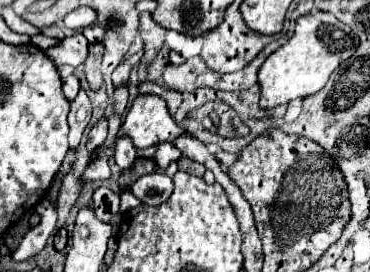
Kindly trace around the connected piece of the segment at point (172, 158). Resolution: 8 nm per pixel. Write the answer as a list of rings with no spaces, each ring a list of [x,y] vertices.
[[[166,142],[166,144],[160,144],[158,146],[158,152],[156,152],[156,158],[154,160],[158,164],[158,170],[164,172],[170,162],[178,162],[180,158],[182,158],[182,152],[178,152],[178,148],[174,144]]]

